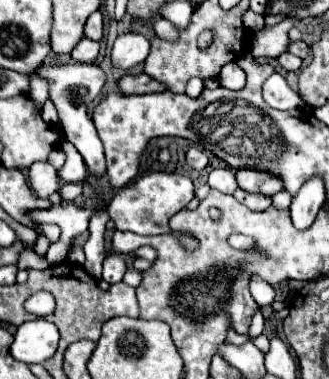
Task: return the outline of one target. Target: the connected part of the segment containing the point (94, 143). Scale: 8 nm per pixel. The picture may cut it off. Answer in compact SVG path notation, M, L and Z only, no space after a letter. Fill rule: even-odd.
M73 63L73 65L41 65L35 73L49 81L49 95L51 95L51 99L53 99L57 111L59 111L59 123L69 133L69 141L83 155L87 173L91 177L103 177L105 171L107 171L105 155L103 155L103 143L97 141L95 125L93 125L91 117L87 117L87 105L93 103L95 97L101 93L101 89L105 85L105 79L107 79L105 73L97 65L81 65L81 63Z

